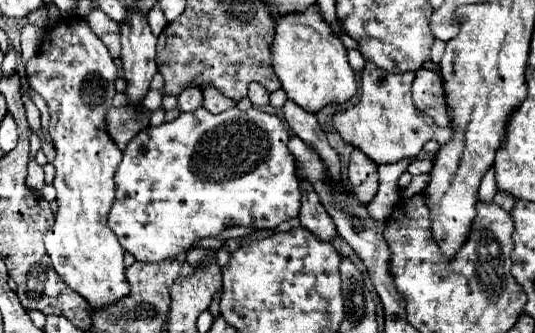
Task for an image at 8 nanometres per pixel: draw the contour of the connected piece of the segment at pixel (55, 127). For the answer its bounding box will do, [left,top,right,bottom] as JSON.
[27,18,129,310]

